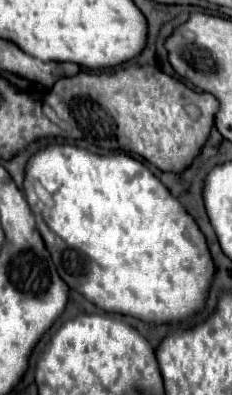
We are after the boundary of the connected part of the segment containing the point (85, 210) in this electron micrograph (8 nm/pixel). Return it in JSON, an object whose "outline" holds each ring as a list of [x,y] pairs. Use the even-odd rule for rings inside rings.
{"outline":[[[47,144],[47,146],[37,148],[25,166],[23,196],[25,196],[29,208],[35,216],[37,229],[49,254],[51,254],[59,276],[67,282],[69,288],[81,292],[87,300],[91,300],[93,304],[97,304],[105,312],[117,312],[117,314],[133,316],[133,318],[139,318],[145,322],[175,322],[175,320],[181,320],[185,316],[191,316],[197,308],[203,306],[205,294],[207,294],[207,288],[209,288],[209,282],[213,276],[213,260],[211,260],[211,254],[207,250],[205,236],[201,234],[201,230],[197,228],[193,218],[185,212],[185,208],[169,194],[169,190],[139,160],[135,160],[123,152],[113,152],[113,154],[103,156],[103,154],[95,154],[95,152],[89,152],[85,148],[79,148],[75,144]]]}

